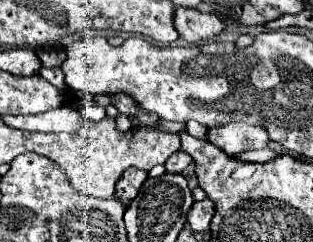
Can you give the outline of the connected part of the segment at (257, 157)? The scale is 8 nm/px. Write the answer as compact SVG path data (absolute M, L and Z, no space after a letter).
M265 147L263 151L249 151L247 155L243 153L239 159L243 159L243 161L273 161L273 157L277 157L277 153L279 151L275 151L271 147Z

